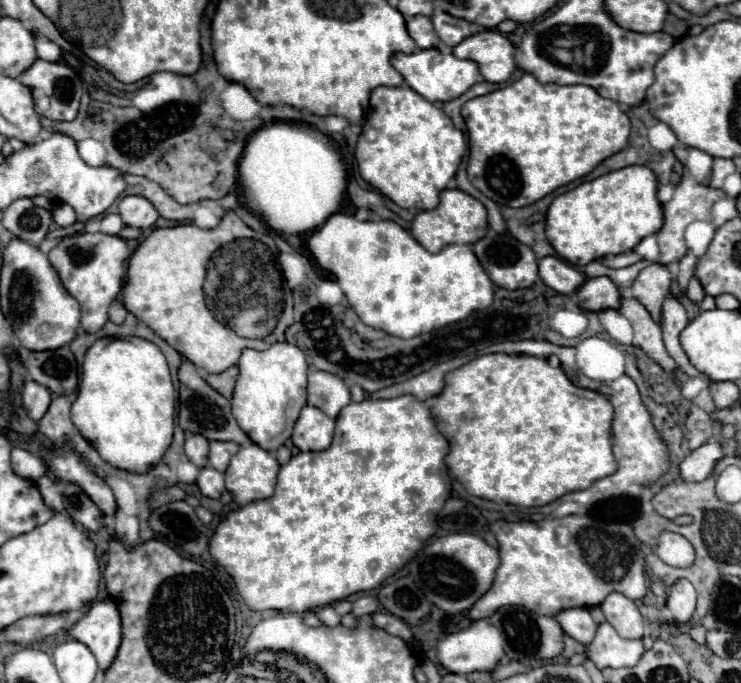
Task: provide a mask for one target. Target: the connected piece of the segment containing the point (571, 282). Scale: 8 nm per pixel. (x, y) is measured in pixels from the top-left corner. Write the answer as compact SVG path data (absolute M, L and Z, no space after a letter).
M546 256L538 260L538 274L546 286L560 294L572 294L586 280L584 274L580 274L568 262L556 256Z

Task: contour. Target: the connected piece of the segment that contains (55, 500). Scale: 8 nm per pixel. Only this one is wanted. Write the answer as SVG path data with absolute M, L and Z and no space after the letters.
M42 476L38 482L38 490L46 502L46 506L54 512L60 512L60 514L66 514L64 510L64 504L62 504L62 496L60 496L60 488L48 478L48 476Z

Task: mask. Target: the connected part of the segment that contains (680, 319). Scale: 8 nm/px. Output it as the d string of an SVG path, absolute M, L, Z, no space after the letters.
M672 294L666 296L664 304L662 304L662 338L666 344L668 354L678 362L678 366L688 374L688 376L700 376L704 380L708 380L704 374L700 374L686 358L678 336L684 330L684 326L688 324L688 316L686 316L686 308L682 306L680 300L676 300Z

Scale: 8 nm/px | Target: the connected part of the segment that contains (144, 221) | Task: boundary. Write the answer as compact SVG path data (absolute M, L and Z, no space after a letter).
M124 196L118 204L118 214L122 216L126 226L132 228L150 228L158 220L156 208L142 196Z

